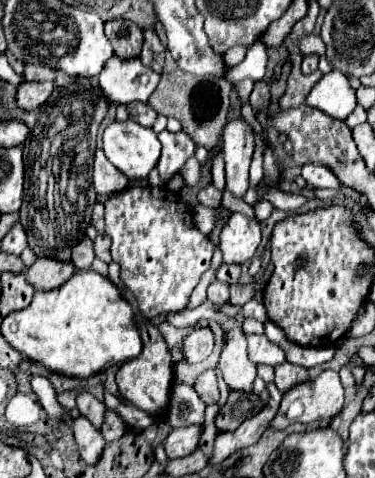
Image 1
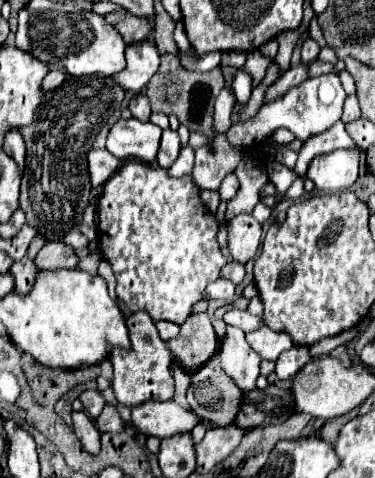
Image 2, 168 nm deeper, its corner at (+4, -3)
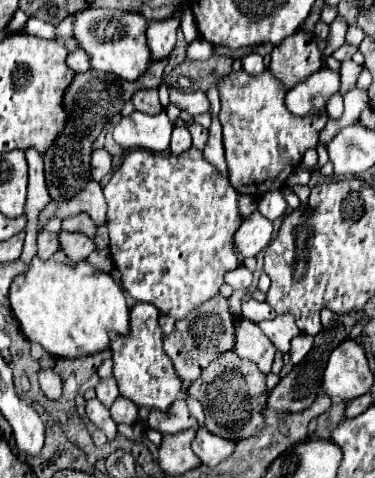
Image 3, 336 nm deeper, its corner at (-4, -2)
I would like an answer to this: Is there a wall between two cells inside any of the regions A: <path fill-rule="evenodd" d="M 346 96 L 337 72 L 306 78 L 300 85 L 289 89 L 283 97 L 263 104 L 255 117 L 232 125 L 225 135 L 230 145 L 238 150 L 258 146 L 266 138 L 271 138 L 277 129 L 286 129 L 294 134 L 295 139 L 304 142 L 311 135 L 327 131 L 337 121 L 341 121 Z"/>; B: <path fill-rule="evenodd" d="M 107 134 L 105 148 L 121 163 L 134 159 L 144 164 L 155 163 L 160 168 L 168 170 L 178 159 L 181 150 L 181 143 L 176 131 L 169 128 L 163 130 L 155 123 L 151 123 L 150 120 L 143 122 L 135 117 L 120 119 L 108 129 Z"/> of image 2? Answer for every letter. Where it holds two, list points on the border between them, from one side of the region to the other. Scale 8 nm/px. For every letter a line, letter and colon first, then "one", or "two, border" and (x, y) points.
A: one
B: two, border (163, 130), (160, 134), (155, 163)

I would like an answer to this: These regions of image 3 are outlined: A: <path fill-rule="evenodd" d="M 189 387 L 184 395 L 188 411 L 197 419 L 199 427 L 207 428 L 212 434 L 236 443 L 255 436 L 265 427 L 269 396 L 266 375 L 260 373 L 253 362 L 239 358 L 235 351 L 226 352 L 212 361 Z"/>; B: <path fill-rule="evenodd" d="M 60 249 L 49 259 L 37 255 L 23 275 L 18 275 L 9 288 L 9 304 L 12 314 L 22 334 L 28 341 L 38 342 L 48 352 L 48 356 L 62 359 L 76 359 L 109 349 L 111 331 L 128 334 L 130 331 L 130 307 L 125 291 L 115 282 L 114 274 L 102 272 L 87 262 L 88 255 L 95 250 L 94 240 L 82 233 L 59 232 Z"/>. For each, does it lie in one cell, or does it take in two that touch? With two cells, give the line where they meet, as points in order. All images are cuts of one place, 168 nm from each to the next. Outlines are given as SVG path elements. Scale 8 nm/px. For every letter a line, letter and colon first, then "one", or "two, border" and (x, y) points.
A: two, border (187, 395), (194, 397), (201, 405), (205, 426)
B: two, border (61, 248), (72, 261), (86, 261)

